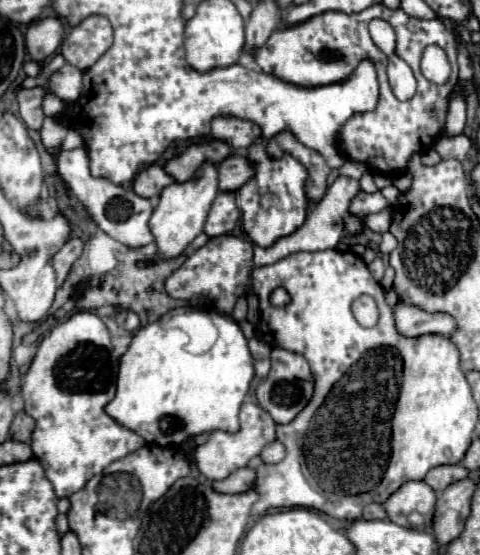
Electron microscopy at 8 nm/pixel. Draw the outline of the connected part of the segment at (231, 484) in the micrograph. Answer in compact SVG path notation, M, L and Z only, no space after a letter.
M239 468L229 478L213 482L213 488L217 492L225 492L225 494L245 492L245 490L251 490L253 486L255 486L255 470L253 468Z

